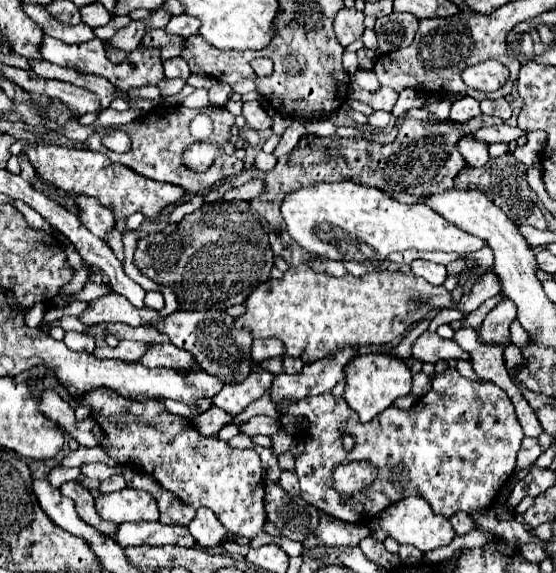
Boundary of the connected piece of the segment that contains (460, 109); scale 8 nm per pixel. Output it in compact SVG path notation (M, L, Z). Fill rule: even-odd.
M463 98L463 100L459 100L459 102L455 102L453 104L453 108L451 108L451 120L455 120L455 122L467 122L467 120L471 120L473 116L479 116L481 114L481 110L479 110L479 100L475 100L475 98Z

